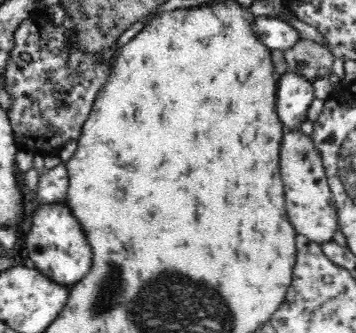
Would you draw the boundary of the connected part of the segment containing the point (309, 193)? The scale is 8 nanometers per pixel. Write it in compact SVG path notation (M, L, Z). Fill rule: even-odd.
M300 129L291 130L283 137L281 143L281 173L285 185L285 203L287 215L295 225L297 234L308 237L316 243L331 241L337 229L336 207L334 206L331 190L326 179L326 167L322 157L316 150L315 142L311 137L306 137Z

